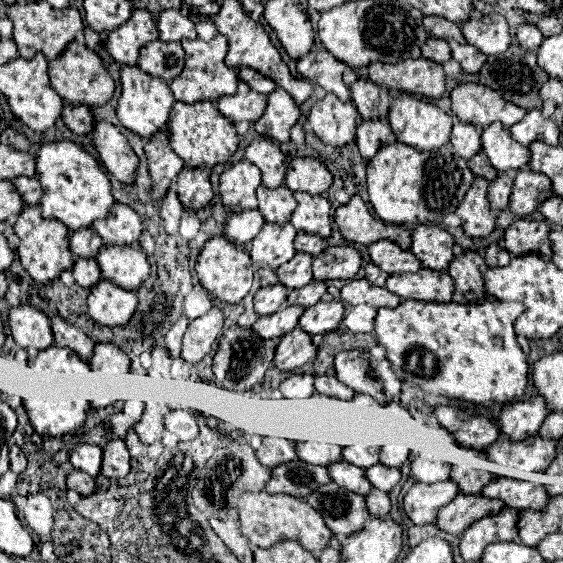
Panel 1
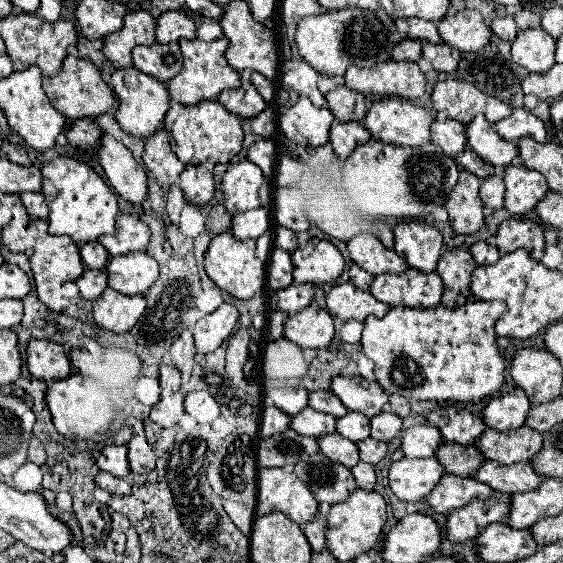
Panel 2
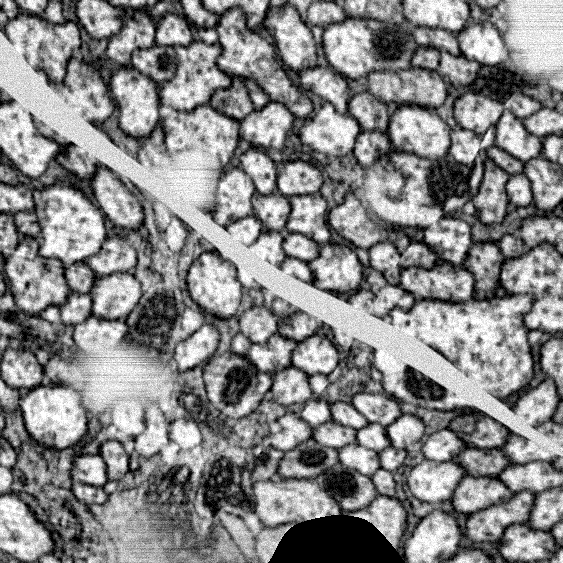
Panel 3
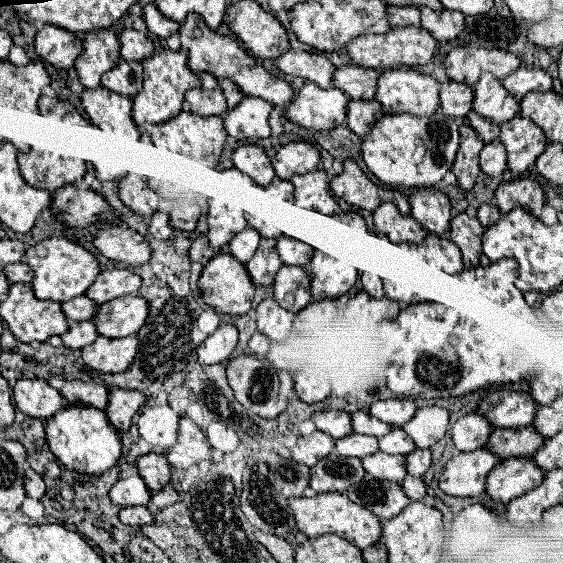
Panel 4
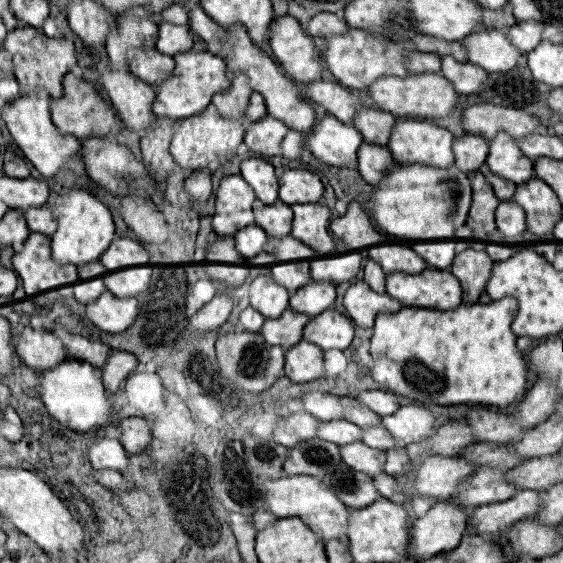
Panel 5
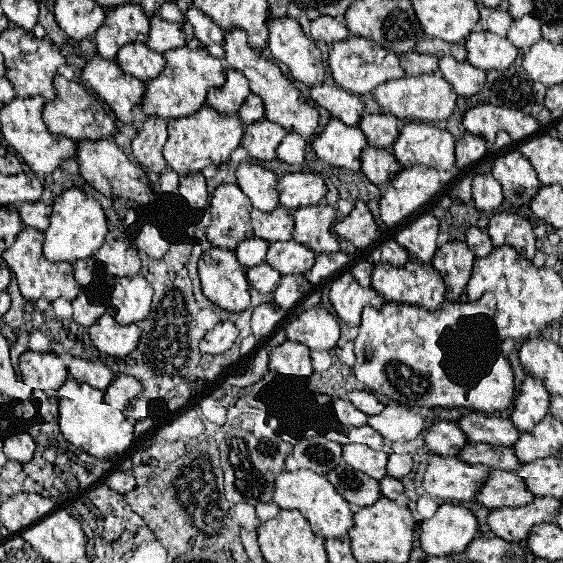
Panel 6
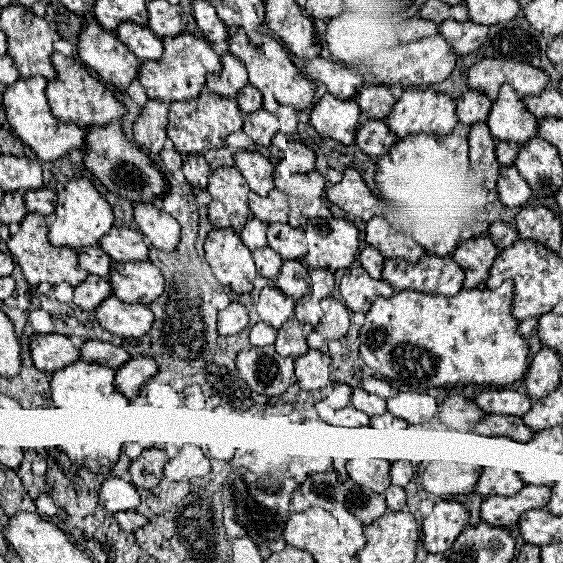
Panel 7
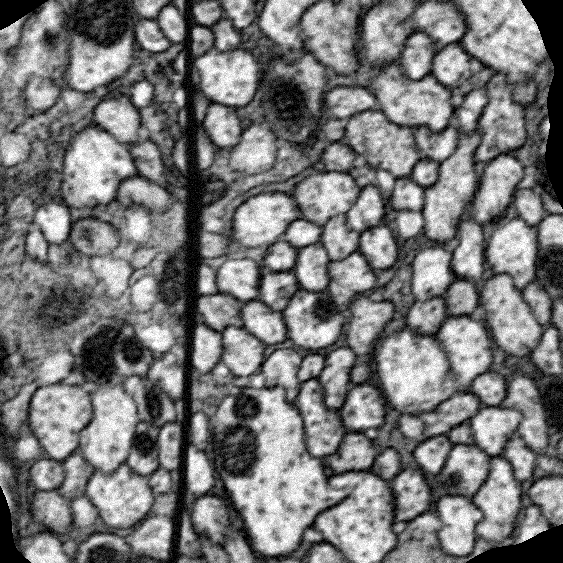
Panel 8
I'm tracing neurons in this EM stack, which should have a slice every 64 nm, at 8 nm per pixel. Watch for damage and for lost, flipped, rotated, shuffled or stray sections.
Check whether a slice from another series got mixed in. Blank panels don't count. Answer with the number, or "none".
none

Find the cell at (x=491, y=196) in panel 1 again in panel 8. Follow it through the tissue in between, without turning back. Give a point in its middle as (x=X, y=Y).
(x=431, y=455)

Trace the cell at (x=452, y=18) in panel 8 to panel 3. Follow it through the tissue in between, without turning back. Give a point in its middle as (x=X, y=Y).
(x=138, y=31)

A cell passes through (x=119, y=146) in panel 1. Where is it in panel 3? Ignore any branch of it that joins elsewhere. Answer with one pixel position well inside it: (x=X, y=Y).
(x=120, y=205)

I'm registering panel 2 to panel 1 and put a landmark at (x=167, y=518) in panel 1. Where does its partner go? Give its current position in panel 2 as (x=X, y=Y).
(x=178, y=497)

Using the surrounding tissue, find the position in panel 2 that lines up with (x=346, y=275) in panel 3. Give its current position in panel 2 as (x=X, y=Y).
(x=327, y=266)

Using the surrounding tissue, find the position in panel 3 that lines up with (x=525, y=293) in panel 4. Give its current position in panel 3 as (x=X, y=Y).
(x=532, y=332)

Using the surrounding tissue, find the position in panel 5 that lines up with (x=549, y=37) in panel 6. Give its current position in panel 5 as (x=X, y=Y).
(x=554, y=38)

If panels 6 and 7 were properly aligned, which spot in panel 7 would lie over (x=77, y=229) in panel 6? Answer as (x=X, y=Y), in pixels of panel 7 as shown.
(x=82, y=218)

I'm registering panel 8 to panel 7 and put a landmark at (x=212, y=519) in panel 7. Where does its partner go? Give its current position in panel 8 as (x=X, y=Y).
(x=74, y=319)

